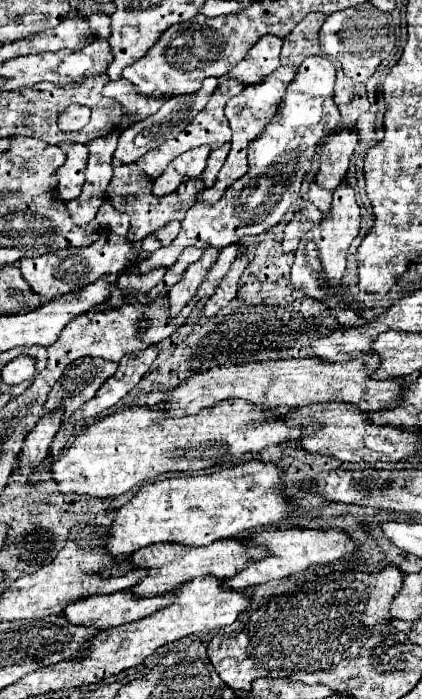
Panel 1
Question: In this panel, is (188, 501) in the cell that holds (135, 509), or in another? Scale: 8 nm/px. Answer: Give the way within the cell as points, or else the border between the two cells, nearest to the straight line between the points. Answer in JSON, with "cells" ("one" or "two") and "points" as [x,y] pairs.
{"cells":"one","points":[[176,513]]}

